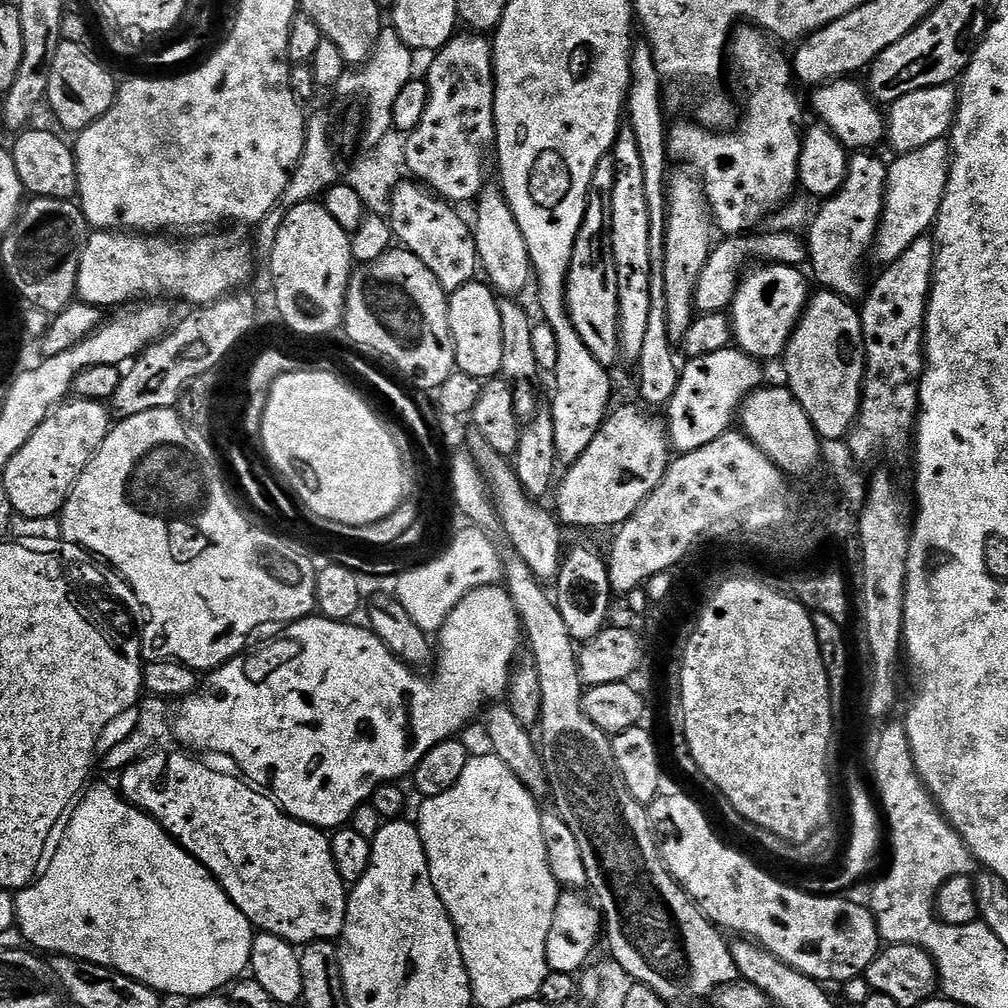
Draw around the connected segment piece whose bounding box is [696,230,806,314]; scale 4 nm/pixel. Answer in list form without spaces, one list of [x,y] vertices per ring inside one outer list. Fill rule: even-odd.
[[[765,230],[761,236],[756,234],[741,234],[731,238],[724,238],[713,247],[708,256],[706,266],[702,270],[702,276],[696,283],[696,310],[697,313],[724,312],[736,296],[736,289],[742,279],[740,267],[748,259],[760,260],[761,265],[765,264],[790,264],[800,266],[806,260],[806,244],[797,233],[794,232],[773,232]]]

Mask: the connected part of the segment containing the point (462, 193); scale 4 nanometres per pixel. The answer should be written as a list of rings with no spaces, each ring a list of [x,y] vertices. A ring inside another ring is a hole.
[[[457,34],[452,41],[431,57],[426,83],[428,101],[422,113],[422,122],[413,132],[407,133],[405,142],[404,167],[412,171],[421,185],[427,186],[435,195],[461,206],[469,200],[475,201],[486,187],[484,163],[490,160],[496,142],[496,119],[492,113],[492,98],[496,85],[492,78],[492,45],[484,34]]]

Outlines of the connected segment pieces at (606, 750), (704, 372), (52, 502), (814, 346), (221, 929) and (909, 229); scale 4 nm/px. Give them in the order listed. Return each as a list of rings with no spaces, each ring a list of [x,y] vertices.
[[[511,550],[505,551],[502,559],[504,561],[504,579],[502,584],[503,587],[507,588],[508,597],[512,600],[512,605],[516,607],[516,612],[520,615],[522,632],[526,637],[526,644],[532,647],[530,659],[536,664],[538,678],[542,682],[542,710],[540,711],[540,723],[538,725],[538,733],[540,732],[540,736],[538,734],[538,749],[540,755],[543,757],[544,775],[548,778],[551,799],[556,799],[554,811],[564,819],[566,826],[570,826],[570,830],[574,833],[574,838],[578,842],[578,850],[582,850],[582,862],[586,862],[588,888],[590,892],[596,895],[594,904],[602,917],[602,932],[606,937],[606,944],[608,940],[608,948],[612,951],[612,956],[616,959],[617,966],[626,975],[632,976],[628,978],[631,978],[637,984],[650,986],[650,990],[654,990],[664,1000],[669,1002],[675,1002],[675,1000],[707,1001],[717,988],[722,987],[726,982],[737,979],[738,973],[734,966],[734,958],[728,949],[729,941],[722,935],[721,929],[709,922],[697,904],[688,897],[686,890],[682,890],[680,883],[666,870],[666,866],[660,857],[660,851],[656,848],[656,839],[652,837],[652,827],[648,821],[647,807],[639,804],[634,798],[634,794],[630,794],[630,790],[626,790],[626,782],[614,762],[614,750],[612,749],[611,739],[598,726],[594,726],[594,722],[590,722],[590,718],[586,718],[586,714],[580,705],[582,685],[580,683],[580,671],[576,662],[578,644],[577,641],[572,639],[570,630],[566,630],[566,621],[562,618],[555,599],[550,595],[549,589],[548,592],[544,589],[547,587],[532,573],[530,566],[526,566],[526,562],[522,562],[522,558],[518,558],[516,552]]]
[[[735,346],[714,354],[691,357],[687,363],[685,368],[683,365],[679,369],[677,389],[666,405],[668,442],[671,451],[676,454],[702,450],[702,446],[729,431],[743,401],[765,383],[761,361]]]
[[[69,399],[55,412],[49,412],[42,426],[34,430],[30,442],[10,458],[2,486],[12,503],[15,515],[26,518],[50,518],[63,509],[82,470],[108,436],[110,419],[99,400]]]
[[[820,290],[809,299],[808,306],[800,315],[792,336],[788,339],[788,348],[784,351],[782,365],[788,375],[786,387],[809,416],[810,422],[821,441],[840,440],[847,437],[848,430],[856,420],[860,408],[860,390],[864,385],[864,339],[859,311],[844,297],[834,292]]]
[[[111,787],[92,792],[92,797],[89,800],[84,800],[82,814],[77,814],[74,830],[70,830],[68,833],[68,848],[62,848],[62,856],[58,857],[58,863],[52,864],[50,878],[45,878],[42,886],[37,886],[34,889],[34,894],[28,894],[22,898],[20,907],[16,910],[16,928],[33,944],[29,945],[41,953],[73,956],[76,960],[94,962],[98,966],[118,970],[146,986],[150,986],[165,997],[188,996],[187,998],[211,996],[227,989],[233,982],[241,979],[250,968],[254,935],[254,925],[248,921],[246,914],[242,914],[242,910],[238,910],[238,906],[234,906],[234,902],[224,893],[222,886],[210,874],[210,870],[206,870],[206,866],[202,866],[202,862],[198,862],[190,853],[182,850],[182,846],[178,846],[178,842],[174,842],[174,838],[170,838],[170,834],[166,834],[166,830],[159,822],[147,816],[140,808],[129,804],[119,791],[113,791]]]
[[[947,139],[935,140],[930,142],[930,146],[922,146],[922,150],[906,152],[895,159],[888,164],[884,212],[880,216],[874,245],[874,253],[884,266],[893,264],[899,256],[906,254],[906,246],[935,225],[952,169],[952,149]]]

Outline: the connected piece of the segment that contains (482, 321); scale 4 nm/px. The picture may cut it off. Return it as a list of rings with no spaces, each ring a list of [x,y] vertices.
[[[484,282],[462,286],[462,290],[448,297],[448,321],[457,369],[481,382],[499,377],[502,366],[502,314],[497,293]]]

